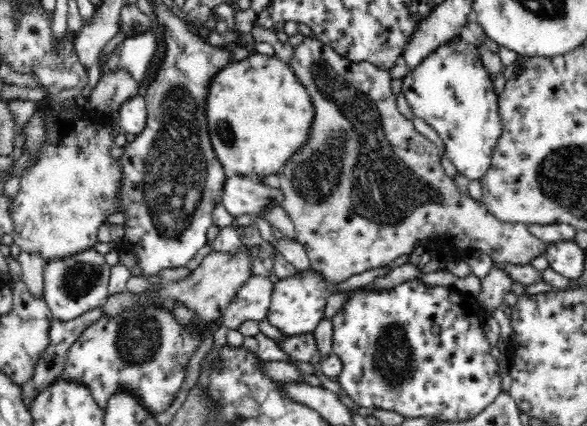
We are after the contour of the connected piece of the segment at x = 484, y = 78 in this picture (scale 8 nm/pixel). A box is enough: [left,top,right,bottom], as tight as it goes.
[402,38,501,182]

